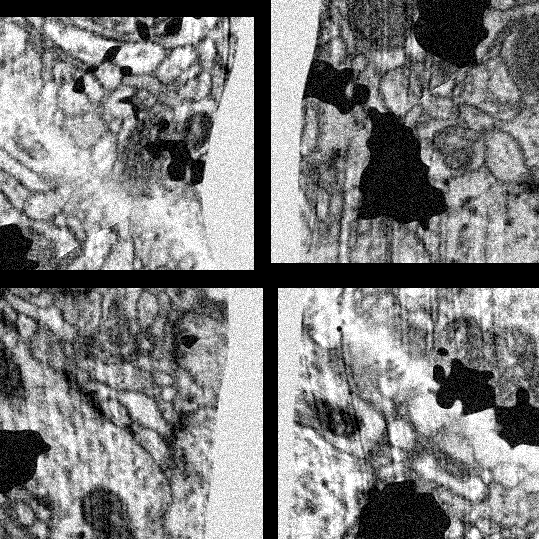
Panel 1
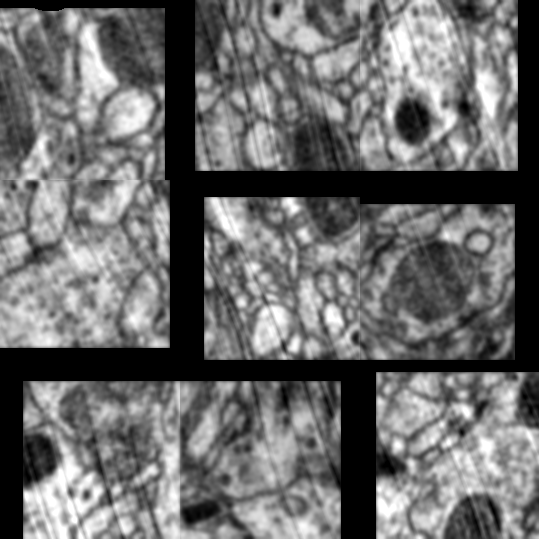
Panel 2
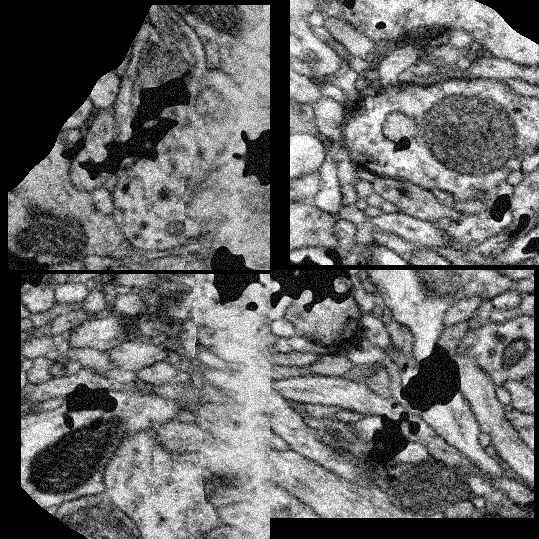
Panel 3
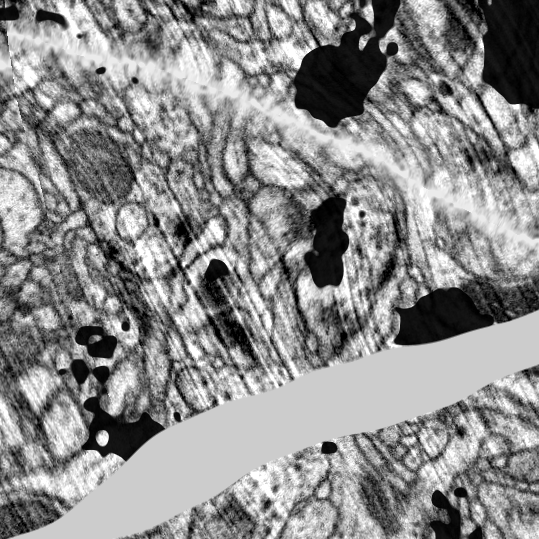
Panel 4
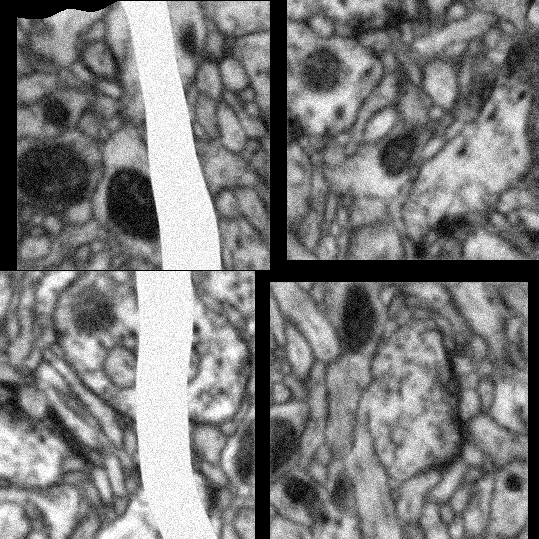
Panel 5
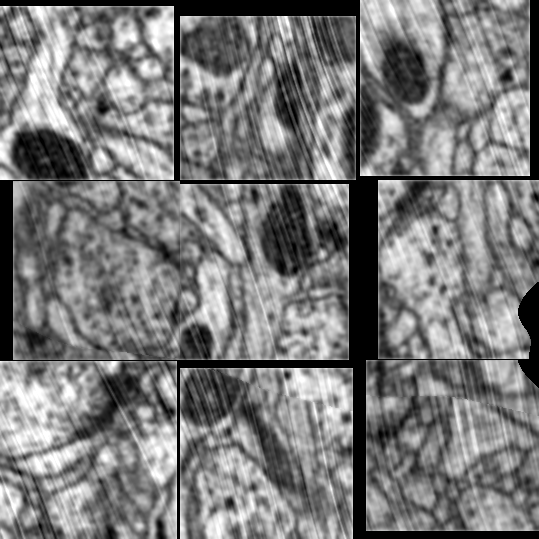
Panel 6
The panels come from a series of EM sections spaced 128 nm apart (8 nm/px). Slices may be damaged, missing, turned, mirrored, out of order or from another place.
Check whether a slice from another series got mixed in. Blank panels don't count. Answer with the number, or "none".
none

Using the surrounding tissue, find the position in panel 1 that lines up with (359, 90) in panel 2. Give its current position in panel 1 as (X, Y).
(111, 84)

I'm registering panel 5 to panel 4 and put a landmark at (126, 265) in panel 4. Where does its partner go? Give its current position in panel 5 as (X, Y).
(126, 413)

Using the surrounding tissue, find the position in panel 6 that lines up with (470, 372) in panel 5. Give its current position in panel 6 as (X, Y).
(402, 342)

